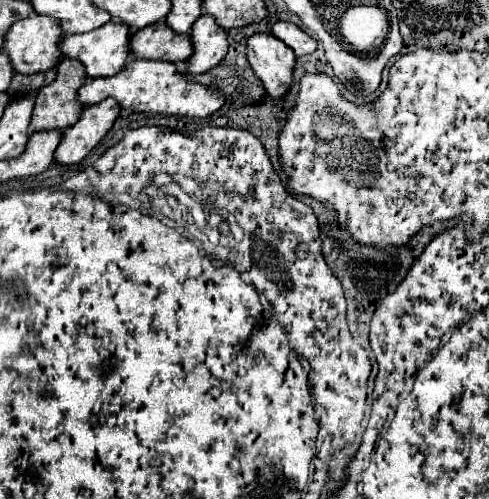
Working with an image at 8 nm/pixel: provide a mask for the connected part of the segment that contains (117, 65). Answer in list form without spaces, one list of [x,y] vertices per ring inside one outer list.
[[[110,20],[108,24],[104,24],[98,30],[92,30],[92,32],[86,32],[86,34],[64,36],[64,40],[60,44],[60,50],[62,50],[64,56],[80,60],[90,78],[112,76],[112,74],[118,74],[124,68],[124,64],[130,56],[130,28],[126,24]]]

